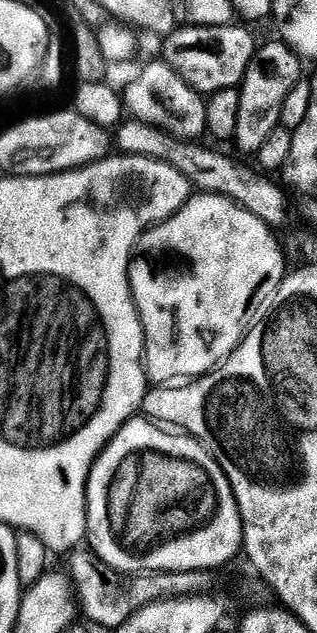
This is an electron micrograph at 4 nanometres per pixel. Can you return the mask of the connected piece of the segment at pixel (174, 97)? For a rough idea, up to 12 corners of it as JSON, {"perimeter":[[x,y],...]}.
{"perimeter":[[167,62],[125,90],[139,120],[184,141],[207,129],[207,99]]}

